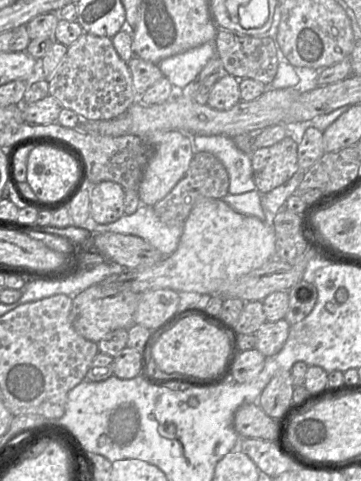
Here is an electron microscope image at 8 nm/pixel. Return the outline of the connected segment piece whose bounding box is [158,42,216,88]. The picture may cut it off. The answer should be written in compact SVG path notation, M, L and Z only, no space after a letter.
M215 42L201 46L162 60L158 66L174 88L184 88L216 55Z

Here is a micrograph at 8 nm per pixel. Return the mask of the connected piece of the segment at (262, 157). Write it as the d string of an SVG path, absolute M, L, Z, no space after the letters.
M287 135L280 142L256 148L251 154L253 179L257 191L263 195L287 182L298 170L298 144Z

